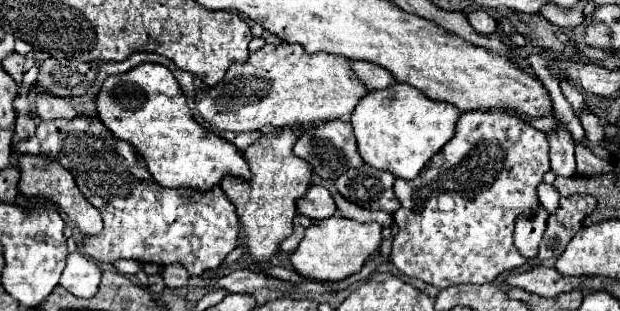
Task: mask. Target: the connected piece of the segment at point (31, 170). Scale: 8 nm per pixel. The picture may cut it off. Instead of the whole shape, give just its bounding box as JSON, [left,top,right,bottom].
[18,155,102,235]

